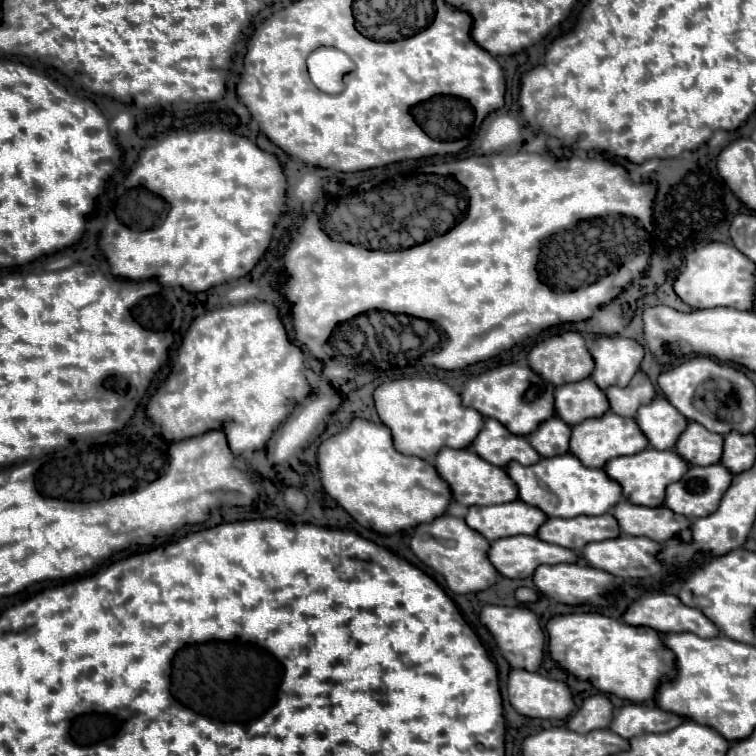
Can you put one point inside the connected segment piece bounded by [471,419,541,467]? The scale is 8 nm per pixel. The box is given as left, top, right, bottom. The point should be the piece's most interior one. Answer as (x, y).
(495, 444)

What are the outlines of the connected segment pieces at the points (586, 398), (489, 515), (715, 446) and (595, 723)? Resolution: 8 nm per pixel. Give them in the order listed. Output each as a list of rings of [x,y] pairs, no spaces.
[[[593,379],[567,383],[555,389],[555,413],[569,425],[577,425],[585,419],[601,417],[609,411],[605,391],[593,385]]]
[[[511,501],[489,507],[469,507],[467,525],[479,531],[485,539],[495,541],[511,535],[535,535],[547,521],[547,515],[523,501]]]
[[[691,421],[683,435],[679,437],[675,451],[689,463],[689,465],[715,465],[721,461],[723,453],[723,435],[707,431],[697,421]]]
[[[597,693],[581,705],[581,709],[567,721],[567,727],[577,733],[589,733],[593,729],[605,729],[609,727],[609,721],[613,719],[613,703],[607,695]]]

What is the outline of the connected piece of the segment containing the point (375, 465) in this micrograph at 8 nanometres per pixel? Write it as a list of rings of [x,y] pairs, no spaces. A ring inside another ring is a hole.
[[[353,419],[339,435],[329,437],[317,451],[321,481],[327,491],[359,525],[383,535],[415,529],[433,517],[441,517],[453,503],[453,491],[435,465],[419,457],[407,457],[393,447],[389,427]]]

